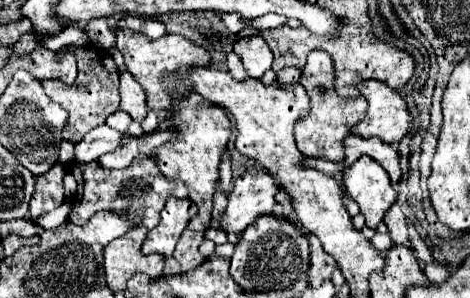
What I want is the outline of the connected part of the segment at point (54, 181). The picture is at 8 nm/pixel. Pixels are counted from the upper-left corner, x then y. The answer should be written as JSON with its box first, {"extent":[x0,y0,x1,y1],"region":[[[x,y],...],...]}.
{"extent":[28,163,66,223],"region":[[[56,163],[50,171],[42,173],[42,177],[36,177],[36,187],[28,205],[28,217],[32,223],[36,223],[40,215],[60,207],[66,201],[64,187],[62,187],[64,175],[66,169],[62,167],[62,163]]]}

